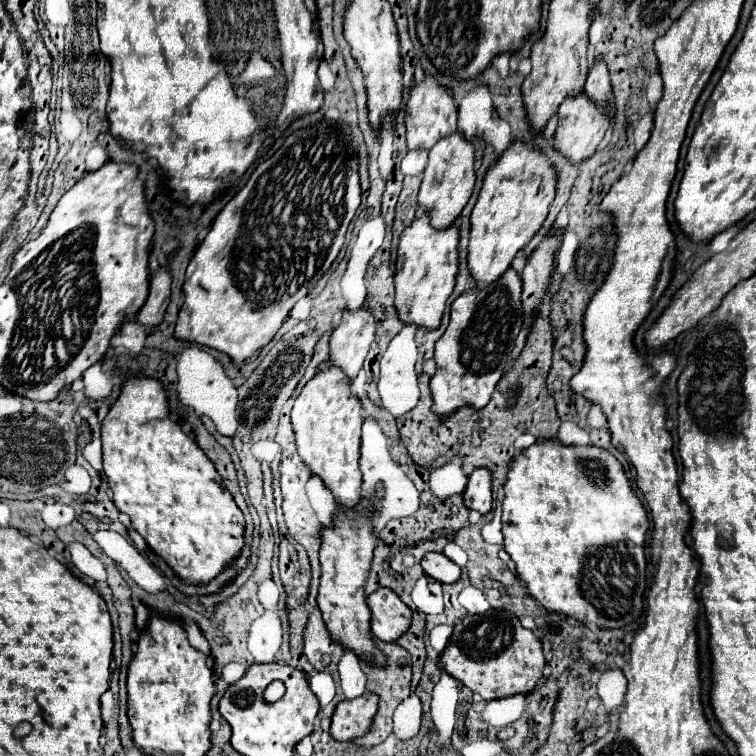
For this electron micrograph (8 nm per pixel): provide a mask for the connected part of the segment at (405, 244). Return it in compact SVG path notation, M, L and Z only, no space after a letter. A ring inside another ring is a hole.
M423 212L409 228L403 230L397 250L395 270L395 310L405 324L435 330L441 324L445 302L453 292L457 276L457 244L459 230L455 226L435 230L429 224L429 216Z

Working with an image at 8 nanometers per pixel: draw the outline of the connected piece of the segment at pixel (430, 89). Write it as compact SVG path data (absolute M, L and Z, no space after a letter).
M425 76L421 84L413 84L405 110L405 124L409 150L431 150L439 138L457 132L457 106L453 102L451 92L439 86L431 76Z

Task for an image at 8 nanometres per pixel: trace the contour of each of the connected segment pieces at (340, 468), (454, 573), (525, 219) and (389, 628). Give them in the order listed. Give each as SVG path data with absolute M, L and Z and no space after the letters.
M335 366L317 372L295 400L291 424L297 438L297 452L311 474L323 480L339 508L351 510L361 500L359 440L361 440L361 402L351 394L351 382Z
M429 552L427 556L423 556L421 568L427 576L431 576L441 584L451 584L461 576L461 568L455 566L455 562L451 562L445 554L437 554L437 552Z
M515 142L503 152L503 160L497 160L485 176L477 204L471 212L469 234L469 272L479 288L499 280L519 250L523 250L531 238L539 232L547 218L551 200L555 198L555 170L545 154L539 150Z
M379 588L367 598L371 610L371 632L383 642L395 642L411 624L411 610L391 592Z

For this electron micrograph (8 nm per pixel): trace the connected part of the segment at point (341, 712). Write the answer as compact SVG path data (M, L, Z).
M365 692L359 698L343 700L337 704L333 720L331 720L331 738L337 742L349 742L359 736L363 736L377 714L377 702L379 698L371 692Z

